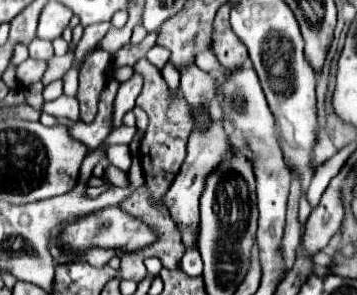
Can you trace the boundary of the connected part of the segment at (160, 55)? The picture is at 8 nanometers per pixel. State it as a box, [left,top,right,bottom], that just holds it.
[146,45,168,71]

